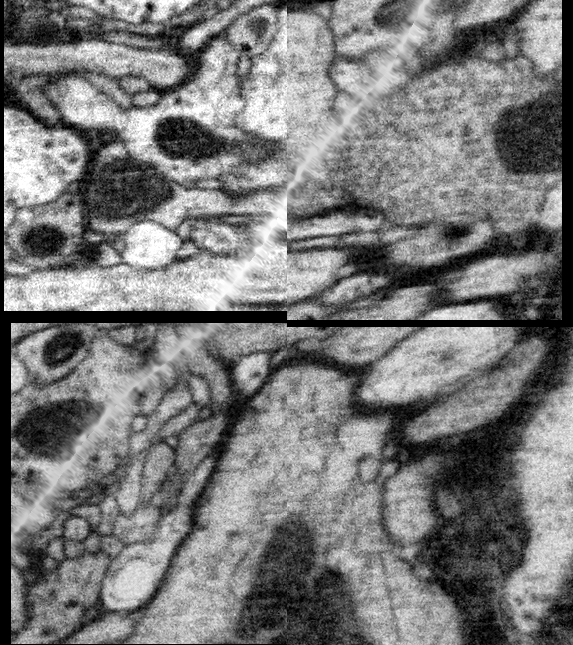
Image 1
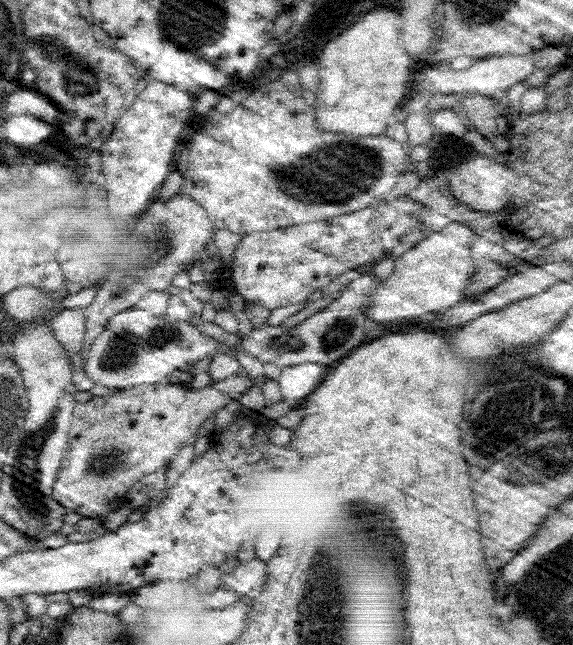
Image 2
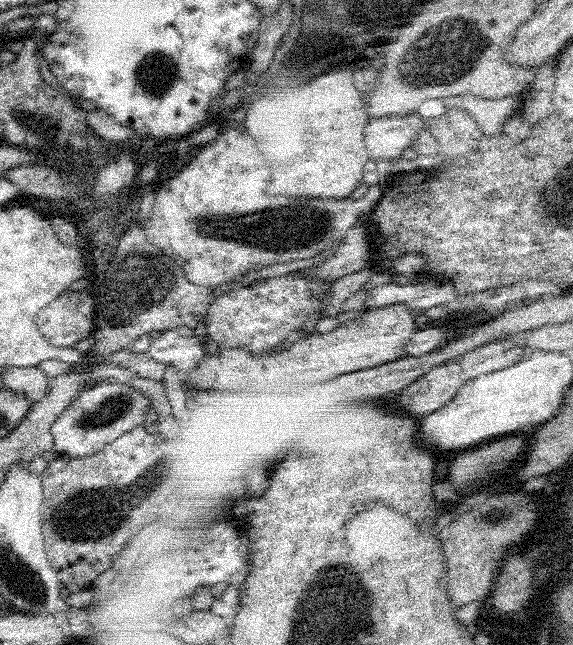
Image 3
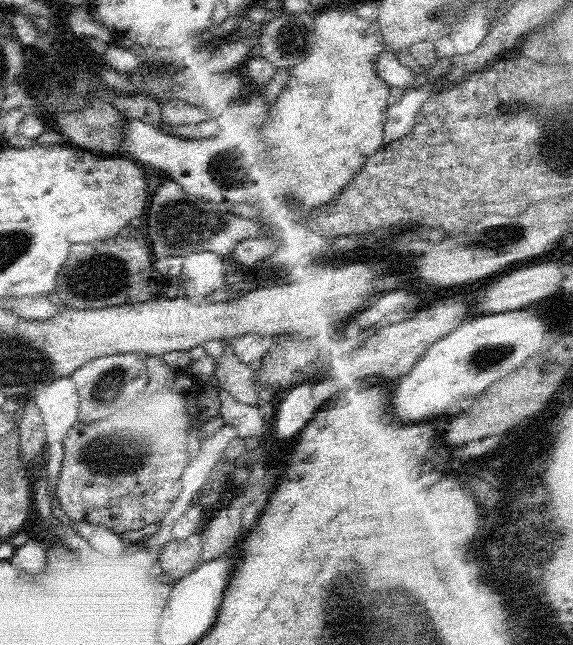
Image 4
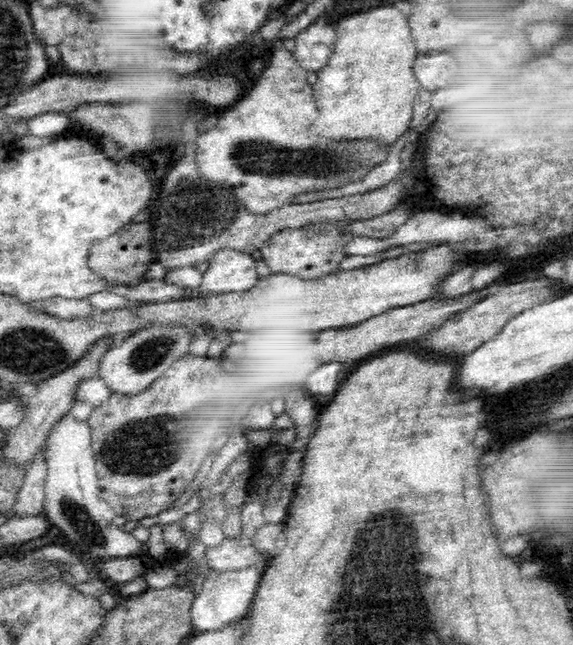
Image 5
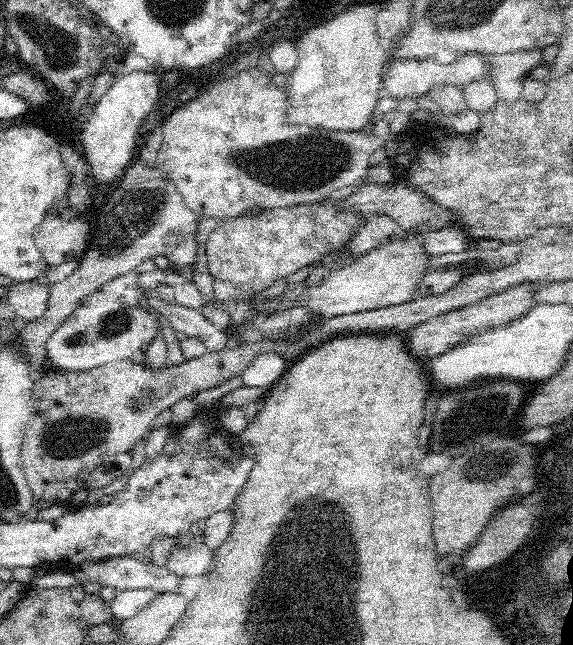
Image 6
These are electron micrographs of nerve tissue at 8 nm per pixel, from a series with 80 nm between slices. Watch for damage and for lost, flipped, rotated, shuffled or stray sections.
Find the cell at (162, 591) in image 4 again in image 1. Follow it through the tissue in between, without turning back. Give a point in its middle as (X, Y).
(57, 603)

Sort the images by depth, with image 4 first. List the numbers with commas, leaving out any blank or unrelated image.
4, 1, 5, 3, 6, 2

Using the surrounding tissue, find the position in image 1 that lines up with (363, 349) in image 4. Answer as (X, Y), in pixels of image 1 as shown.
(316, 343)

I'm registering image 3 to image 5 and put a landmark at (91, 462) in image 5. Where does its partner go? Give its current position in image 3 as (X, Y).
(37, 528)

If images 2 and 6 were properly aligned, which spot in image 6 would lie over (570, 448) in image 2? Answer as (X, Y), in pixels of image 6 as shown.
(531, 450)

